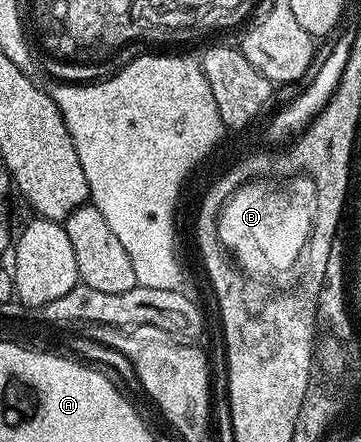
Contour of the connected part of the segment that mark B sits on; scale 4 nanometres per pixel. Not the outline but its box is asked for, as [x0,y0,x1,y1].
[217,175,315,272]

